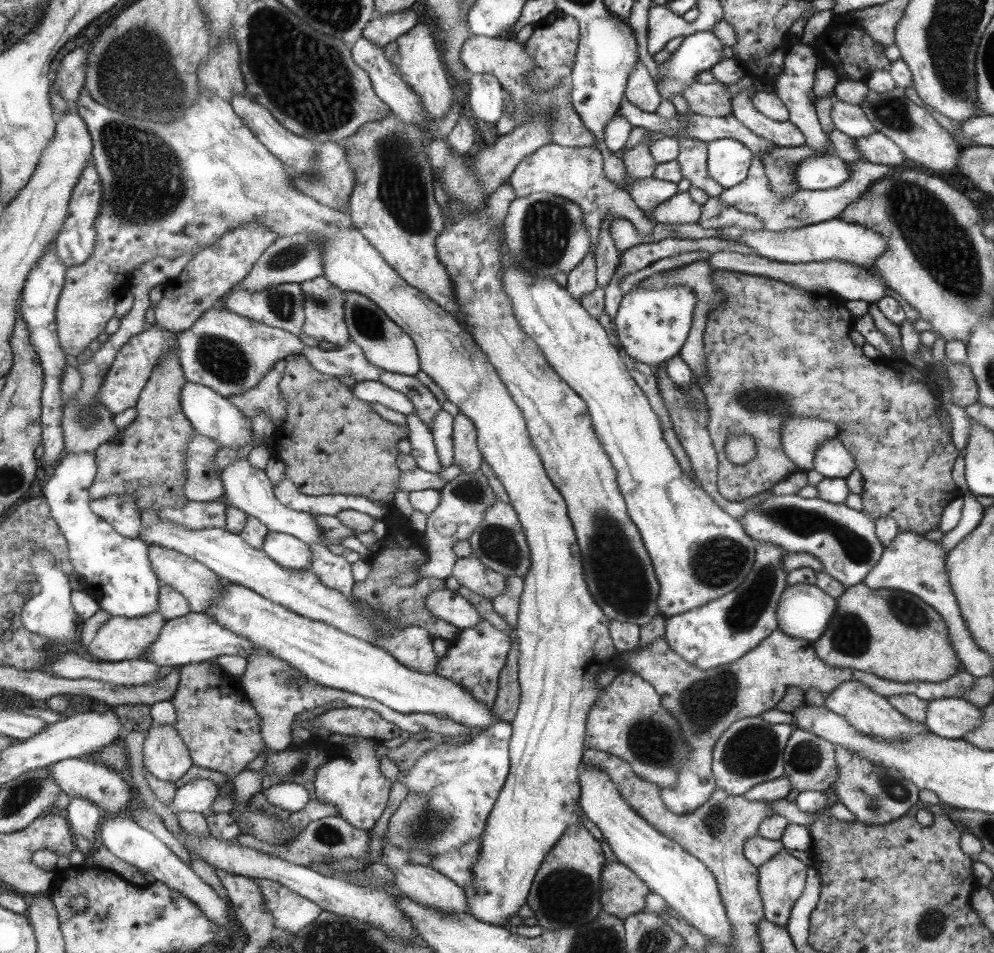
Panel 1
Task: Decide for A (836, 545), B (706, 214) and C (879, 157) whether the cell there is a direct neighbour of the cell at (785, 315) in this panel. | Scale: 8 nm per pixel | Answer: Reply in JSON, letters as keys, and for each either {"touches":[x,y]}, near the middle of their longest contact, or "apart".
{"A":{"touches":[868,515]},"B":"apart","C":"apart"}

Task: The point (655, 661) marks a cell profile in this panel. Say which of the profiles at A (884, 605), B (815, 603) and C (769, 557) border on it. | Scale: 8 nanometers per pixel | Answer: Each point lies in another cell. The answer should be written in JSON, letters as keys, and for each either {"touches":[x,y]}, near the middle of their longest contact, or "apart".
{"A":{"touches":[880,677]},"B":{"touches":[793,636]},"C":{"touches":[715,666]}}

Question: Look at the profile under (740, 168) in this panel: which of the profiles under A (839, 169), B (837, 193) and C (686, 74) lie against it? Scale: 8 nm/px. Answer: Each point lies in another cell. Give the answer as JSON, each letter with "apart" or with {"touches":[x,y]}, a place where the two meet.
{"A":"apart","B":{"touches":[744,177]},"C":"apart"}

